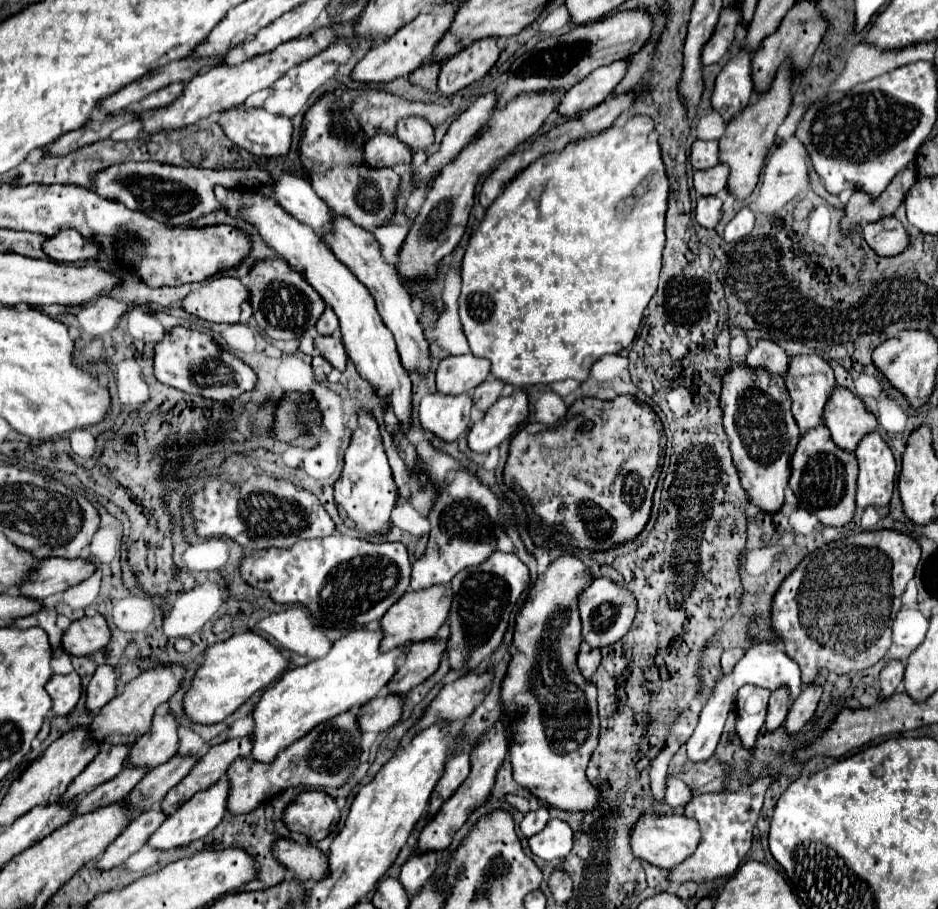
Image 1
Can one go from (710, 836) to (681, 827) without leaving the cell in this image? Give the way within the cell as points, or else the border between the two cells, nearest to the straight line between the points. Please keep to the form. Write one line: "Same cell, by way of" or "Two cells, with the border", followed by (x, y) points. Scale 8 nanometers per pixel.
Two cells, with the border (669, 871), (672, 867), (678, 866), (680, 863), (683, 863), (683, 860), (690, 857), (697, 849), (701, 839), (697, 821), (687, 818), (682, 811)

